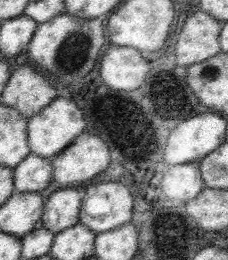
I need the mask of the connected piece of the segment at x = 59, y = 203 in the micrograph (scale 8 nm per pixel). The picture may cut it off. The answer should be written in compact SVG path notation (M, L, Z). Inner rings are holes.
M60 187L55 190L46 199L40 224L57 234L80 223L83 194L80 187Z

